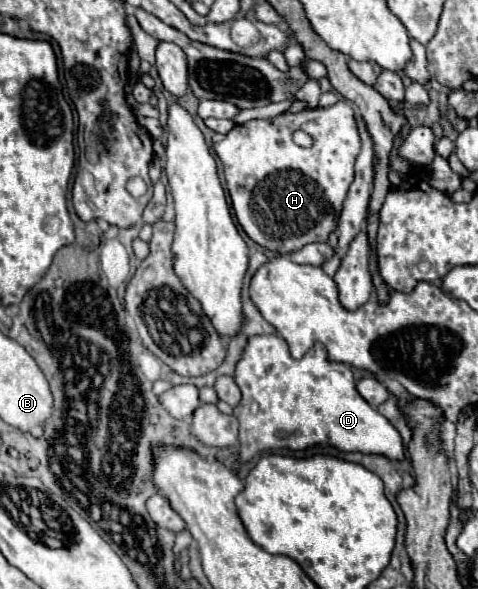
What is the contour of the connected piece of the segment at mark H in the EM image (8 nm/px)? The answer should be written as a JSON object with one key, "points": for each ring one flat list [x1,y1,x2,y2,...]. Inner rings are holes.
{"points":[[339,101,331,107,307,109,301,113,281,113,273,119,253,119,243,125,235,125,223,141,213,145,219,155,225,181,231,195,231,203,243,231,259,245,287,255,295,249,305,247,307,243,327,241,329,233,337,227,339,209,343,205,343,197,347,197,347,189,351,185,355,159,361,149,359,133,355,129,355,113,353,109],[293,131,305,131,313,137,311,147,299,147,293,143]]}

